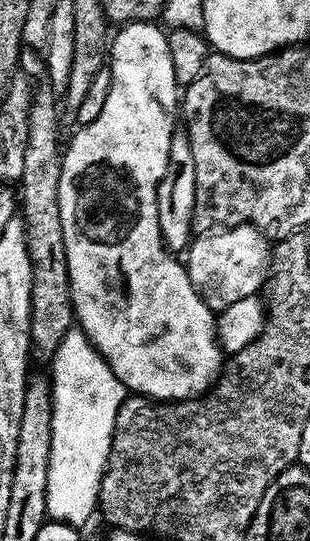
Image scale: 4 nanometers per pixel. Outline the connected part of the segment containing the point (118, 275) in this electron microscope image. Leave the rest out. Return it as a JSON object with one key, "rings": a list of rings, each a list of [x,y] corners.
{"rings":[[[130,21],[122,24],[121,29],[112,34],[111,37],[111,70],[110,75],[110,91],[107,95],[105,104],[103,105],[103,111],[100,112],[99,117],[95,119],[93,123],[87,123],[80,126],[77,129],[78,133],[70,139],[69,143],[64,146],[63,156],[61,159],[61,174],[59,175],[59,219],[63,219],[63,243],[67,247],[67,271],[69,272],[69,278],[71,279],[71,299],[73,300],[73,315],[76,324],[79,326],[82,333],[87,335],[87,339],[101,352],[105,362],[111,367],[111,371],[121,382],[124,383],[126,390],[130,394],[140,395],[142,397],[151,397],[158,401],[188,401],[190,399],[196,399],[209,392],[213,388],[222,368],[223,368],[223,354],[220,345],[217,344],[217,326],[215,324],[214,310],[209,309],[203,303],[203,299],[195,291],[195,287],[191,283],[189,278],[189,270],[184,264],[181,265],[176,261],[178,259],[161,239],[159,229],[159,213],[156,210],[156,189],[159,187],[160,180],[163,179],[164,171],[167,169],[168,151],[171,148],[172,137],[175,134],[175,127],[173,127],[173,120],[178,120],[179,117],[179,86],[175,79],[175,70],[171,67],[171,47],[169,46],[169,38],[166,30],[162,28],[160,24],[150,23],[147,21]]]}

